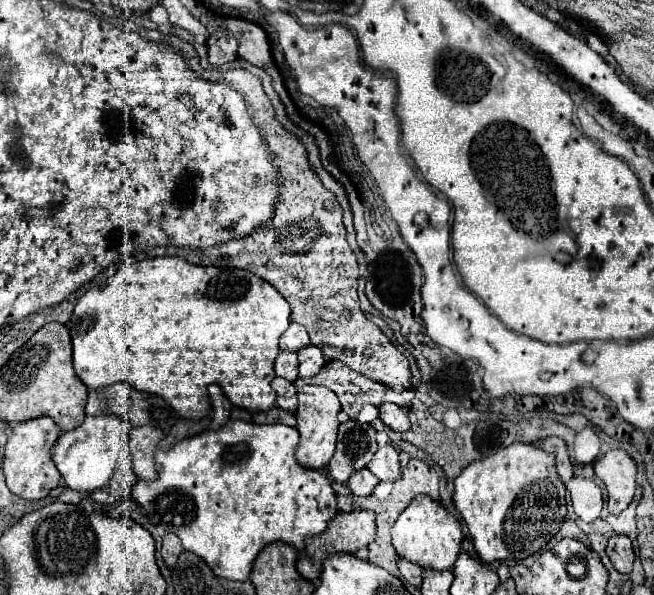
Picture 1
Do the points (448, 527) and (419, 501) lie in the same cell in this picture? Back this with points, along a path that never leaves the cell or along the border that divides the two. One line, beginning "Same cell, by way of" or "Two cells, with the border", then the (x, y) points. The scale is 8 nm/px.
Same cell, by way of (436, 527), (431, 514)

